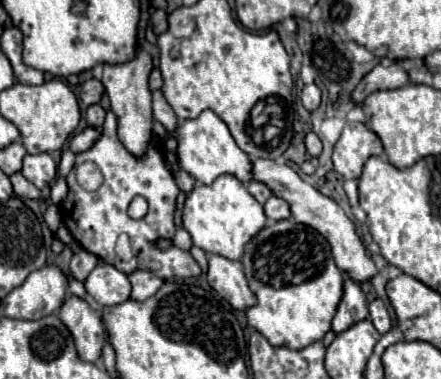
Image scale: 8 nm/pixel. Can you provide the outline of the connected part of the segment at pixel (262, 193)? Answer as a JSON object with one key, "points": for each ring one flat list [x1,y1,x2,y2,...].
{"points":[[248,181,246,183,246,189,250,191,250,195,258,201,258,203,264,203,272,193,268,193,268,187,266,185,260,185,258,181]]}

